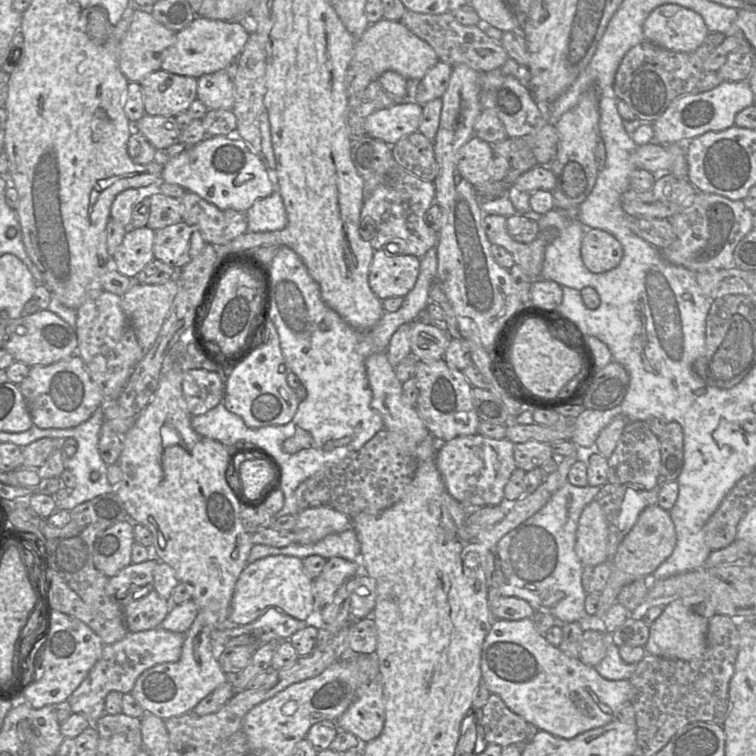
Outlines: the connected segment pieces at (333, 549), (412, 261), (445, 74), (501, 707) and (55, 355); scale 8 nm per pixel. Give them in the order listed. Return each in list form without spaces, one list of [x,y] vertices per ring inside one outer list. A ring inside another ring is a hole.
[[[349,528],[339,533],[333,533],[322,540],[312,544],[293,543],[285,547],[272,547],[268,545],[254,545],[248,557],[248,564],[270,555],[288,555],[305,559],[308,556],[319,555],[325,559],[334,557],[350,561],[360,560],[360,542],[356,532]]]
[[[383,250],[374,252],[369,268],[369,285],[374,294],[384,300],[391,297],[405,297],[415,286],[420,273],[420,258],[413,255],[387,255]]]
[[[440,61],[433,66],[419,81],[408,80],[407,99],[424,105],[441,98],[445,93],[453,67]]]
[[[491,694],[481,710],[481,725],[488,743],[506,747],[528,741],[529,723],[512,712],[498,695]]]
[[[48,309],[10,320],[6,322],[5,330],[6,341],[3,348],[13,356],[15,361],[29,367],[50,365],[77,352],[76,330]]]

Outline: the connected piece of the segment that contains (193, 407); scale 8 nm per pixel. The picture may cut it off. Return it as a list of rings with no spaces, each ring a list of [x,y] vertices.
[[[205,369],[183,372],[182,392],[192,416],[204,414],[223,401],[225,374]]]

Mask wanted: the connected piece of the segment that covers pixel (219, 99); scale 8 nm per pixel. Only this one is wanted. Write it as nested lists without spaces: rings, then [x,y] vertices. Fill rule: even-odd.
[[[232,67],[200,76],[197,79],[197,99],[209,110],[232,110],[235,102]]]

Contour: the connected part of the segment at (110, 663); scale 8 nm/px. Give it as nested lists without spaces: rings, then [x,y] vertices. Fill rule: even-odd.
[[[160,627],[129,632],[122,640],[104,645],[102,654],[87,677],[66,700],[74,714],[81,714],[91,725],[104,714],[106,696],[112,691],[131,693],[137,678],[147,669],[162,663],[177,662],[182,653],[185,634],[172,632]]]

